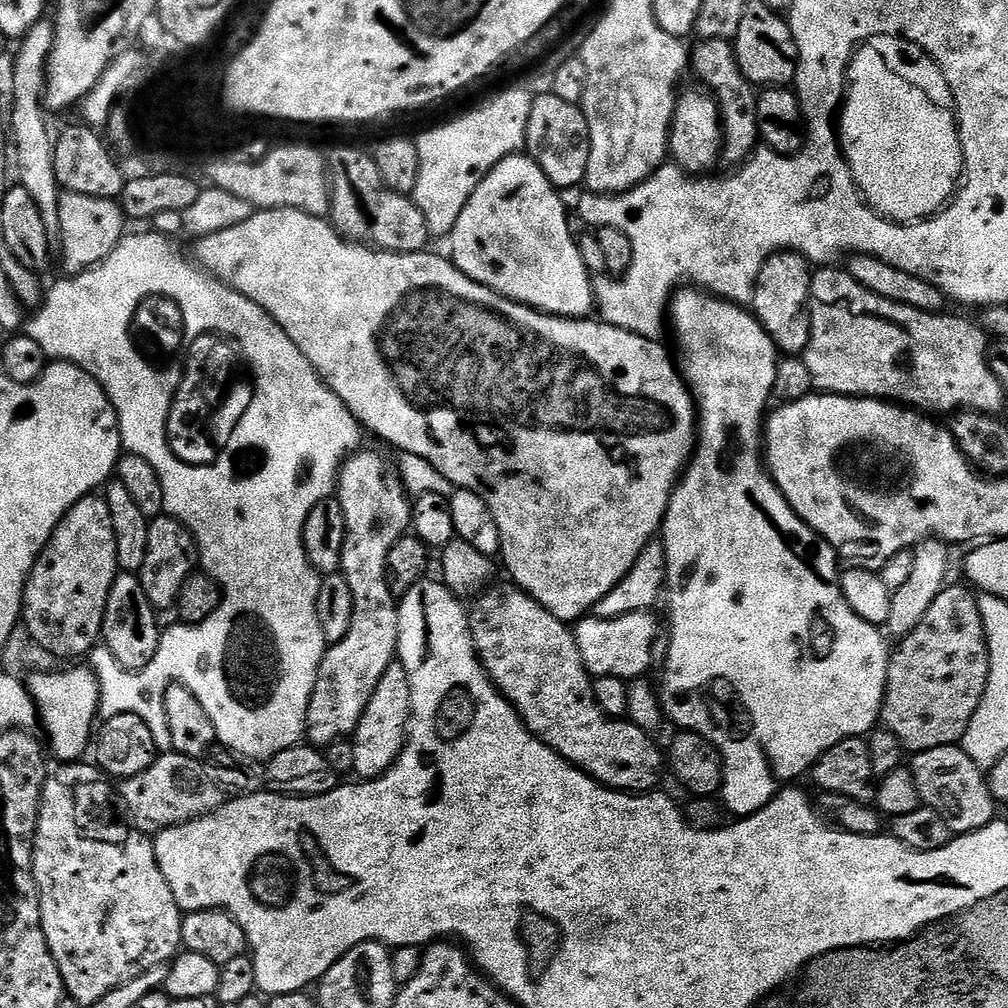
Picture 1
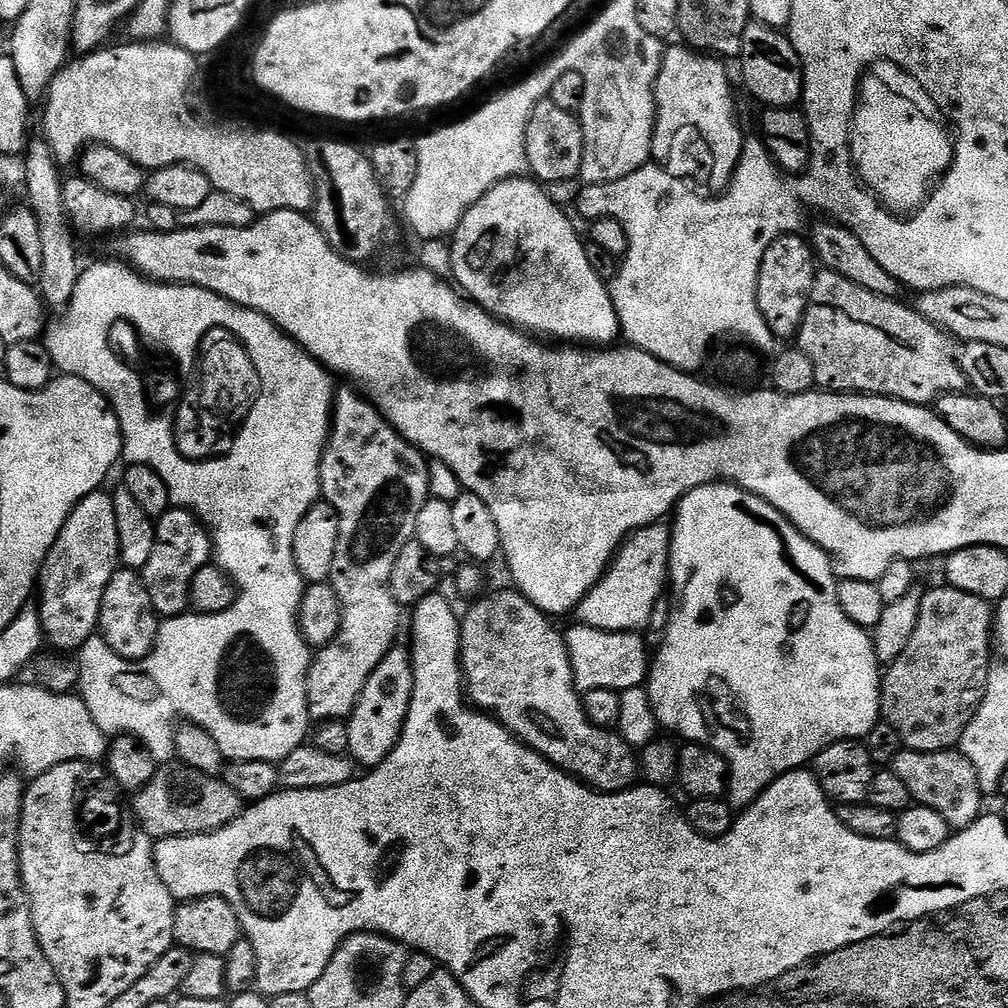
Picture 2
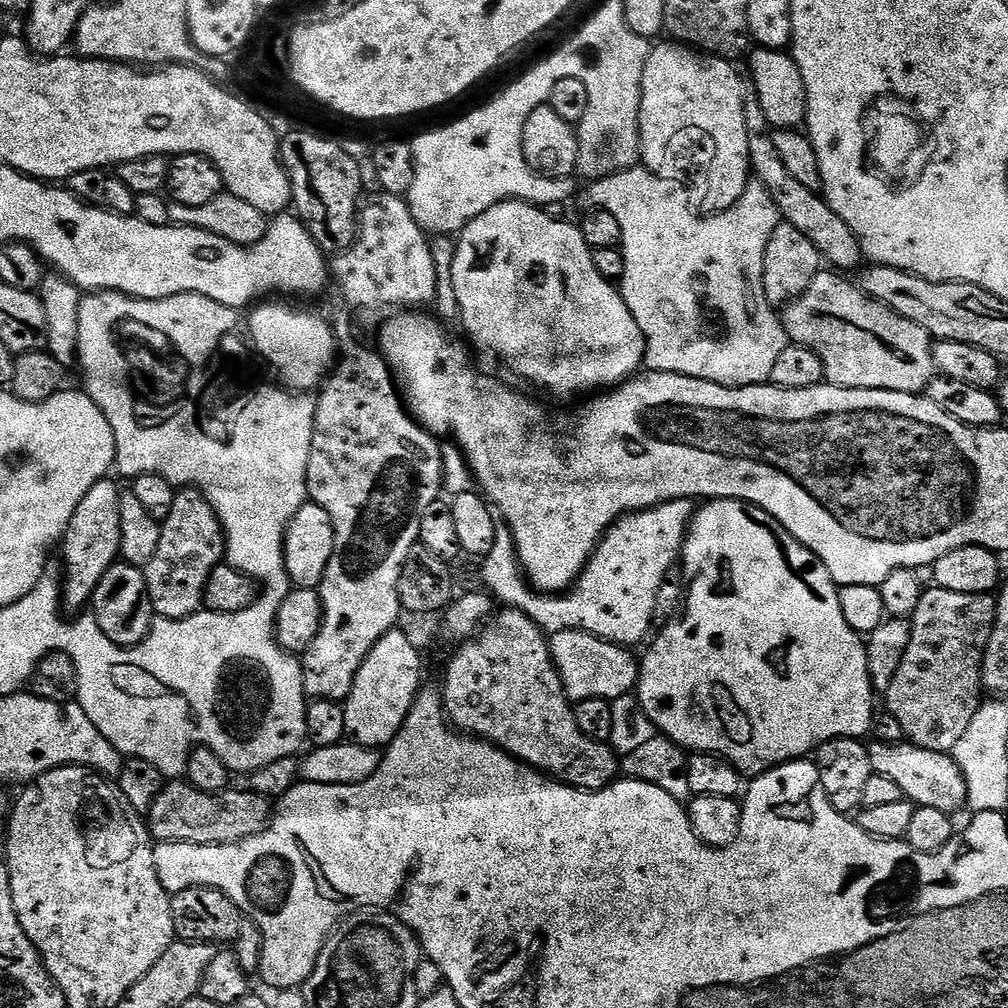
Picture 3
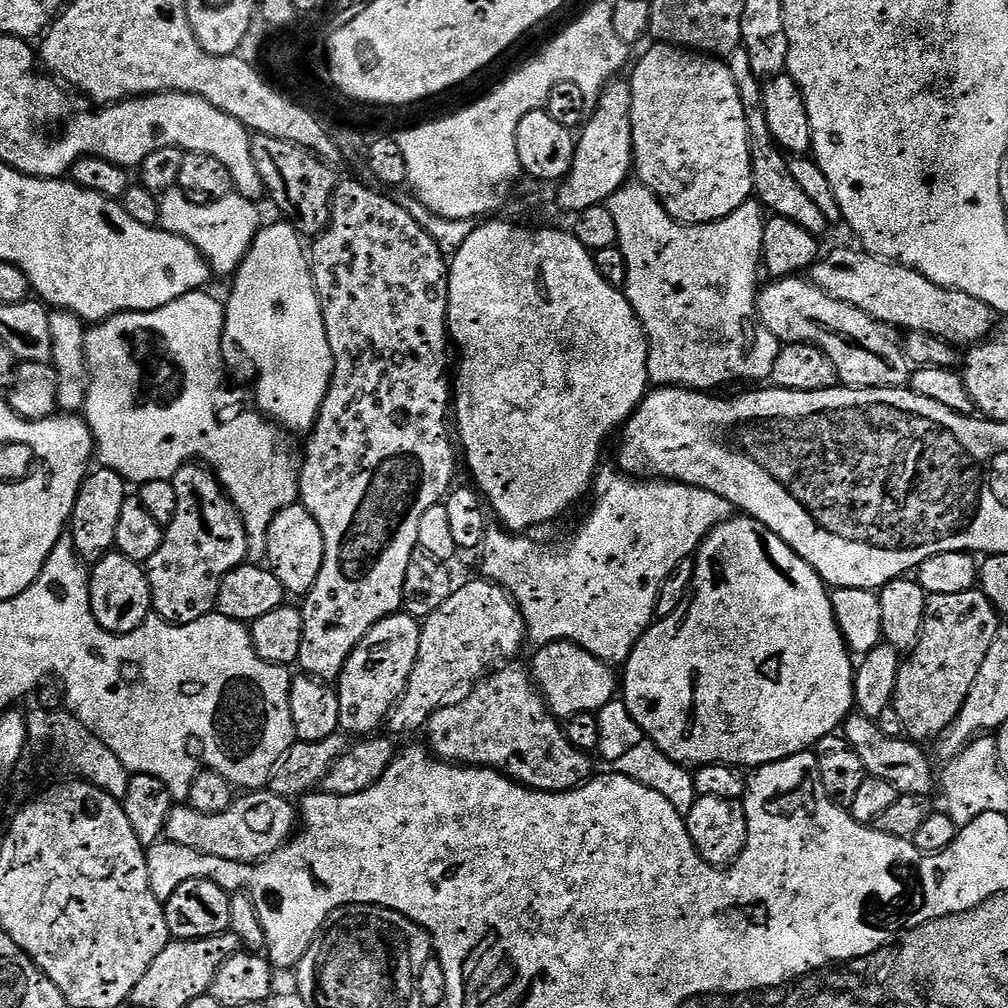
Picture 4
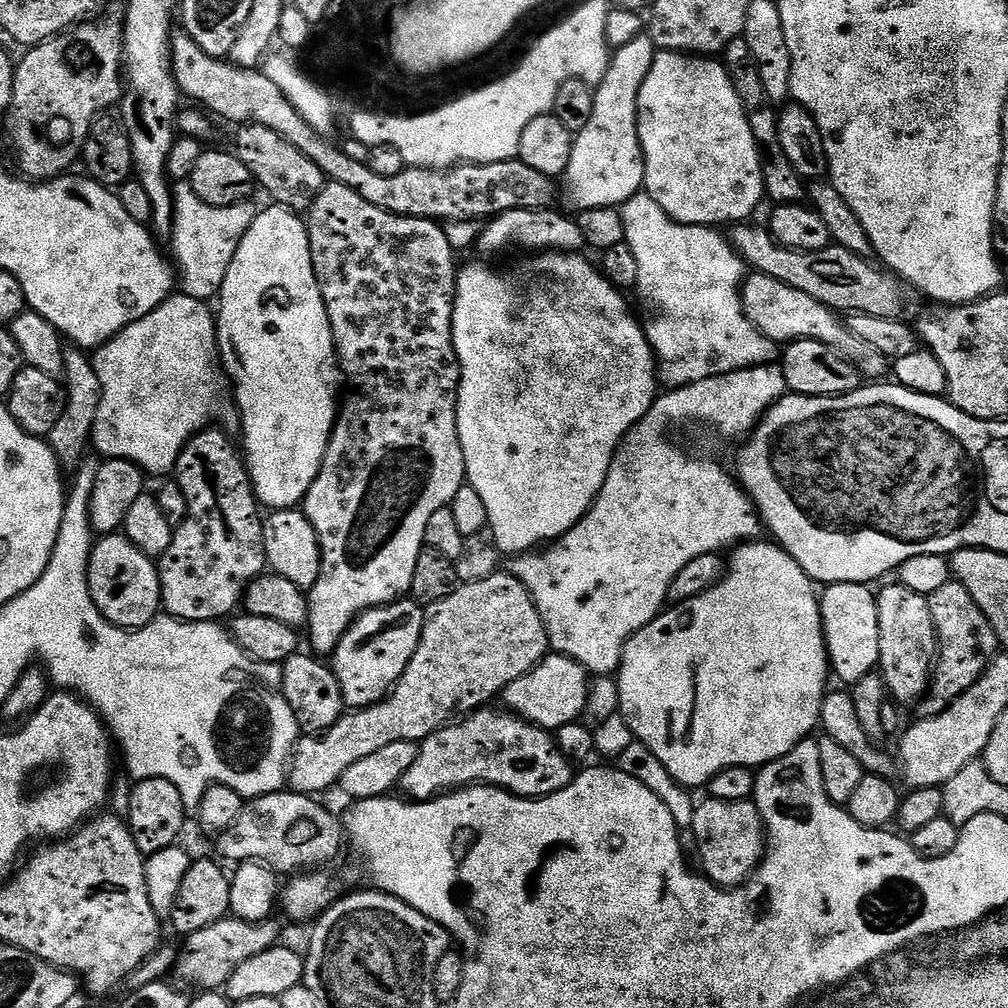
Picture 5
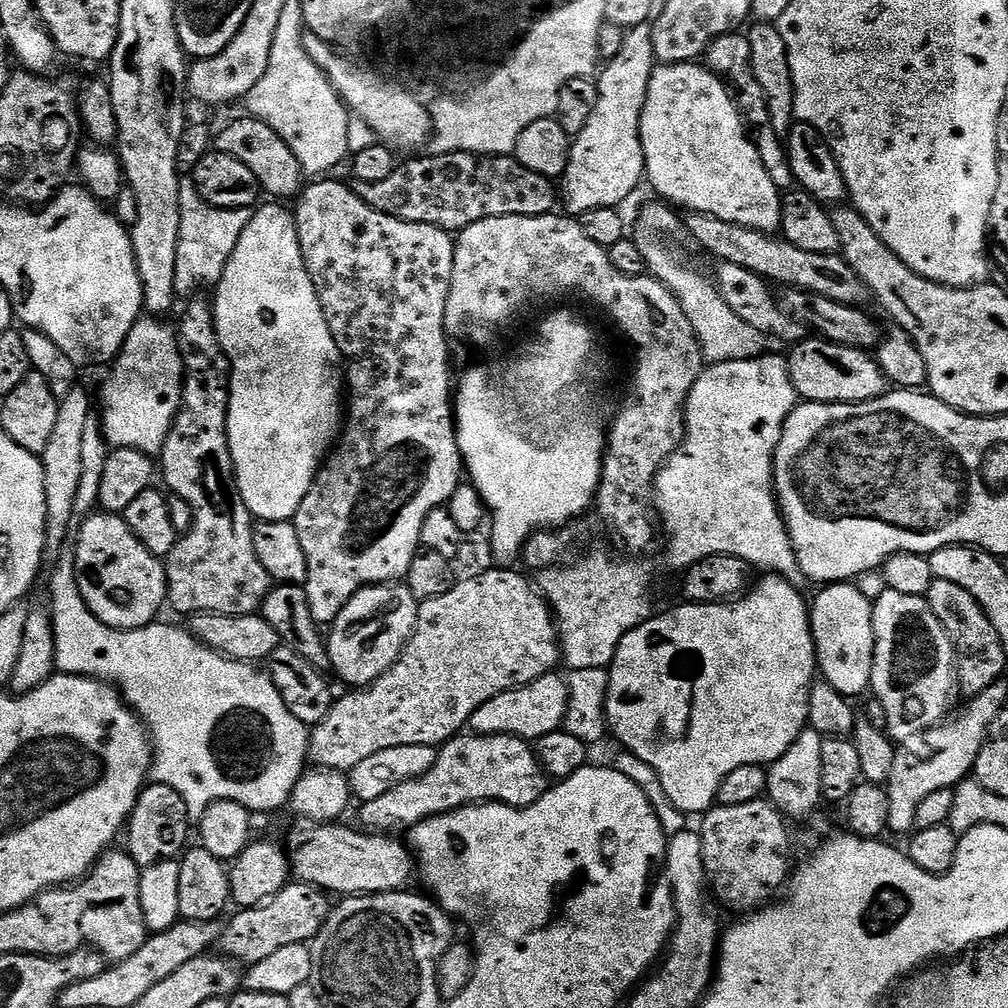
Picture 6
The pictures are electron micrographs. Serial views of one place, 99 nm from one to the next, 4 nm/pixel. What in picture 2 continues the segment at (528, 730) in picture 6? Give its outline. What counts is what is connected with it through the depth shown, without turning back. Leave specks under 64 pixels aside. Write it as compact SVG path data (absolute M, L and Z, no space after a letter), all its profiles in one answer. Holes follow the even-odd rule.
M579 622L573 623L572 629L564 632L564 641L570 654L570 666L574 674L574 682L581 693L590 690L614 690L622 693L641 687L647 681L650 671L650 649L644 642L640 632L611 632L598 630L594 626L586 626Z

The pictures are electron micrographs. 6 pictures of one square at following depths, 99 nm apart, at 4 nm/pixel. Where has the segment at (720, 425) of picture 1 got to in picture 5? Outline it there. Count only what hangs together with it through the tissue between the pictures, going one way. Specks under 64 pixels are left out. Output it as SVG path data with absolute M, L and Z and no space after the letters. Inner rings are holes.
M745 542L737 544L731 549L730 555L732 557L726 560L726 571L720 577L720 581L713 588L706 589L702 594L698 594L694 598L690 598L686 602L669 607L667 610L660 613L655 620L642 630L638 630L638 634L634 634L626 642L624 653L620 659L620 666L618 669L618 683L620 689L620 707L618 714L626 722L626 726L632 731L633 737L642 746L646 746L646 750L650 750L650 754L654 754L654 758L658 758L658 762L662 762L662 766L666 766L666 770L670 770L670 778L677 781L684 789L695 790L694 788L703 789L712 781L712 776L718 774L727 768L751 768L753 770L759 769L765 764L774 762L778 758L782 758L786 754L790 754L794 750L794 746L798 746L803 740L809 739L813 735L812 731L817 731L820 723L820 711L822 710L822 702L826 693L829 691L828 676L830 680L830 665L828 662L828 647L824 641L824 627L822 626L822 618L820 617L820 602L818 599L817 585L804 573L802 566L798 566L798 562L794 562L794 558L789 552L784 551L779 544L775 542L767 542L768 544L760 544L761 542Z

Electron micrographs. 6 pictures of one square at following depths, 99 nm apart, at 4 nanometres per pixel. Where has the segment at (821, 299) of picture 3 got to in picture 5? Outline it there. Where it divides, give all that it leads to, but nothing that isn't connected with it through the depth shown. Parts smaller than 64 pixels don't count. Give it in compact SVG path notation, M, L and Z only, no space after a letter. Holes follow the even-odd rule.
M757 272L745 279L740 297L746 318L756 327L767 340L773 342L791 342L793 340L813 340L822 342L834 354L838 354L846 362L856 367L861 377L876 382L887 377L890 372L890 361L887 356L874 350L872 346L866 346L853 332L848 329L847 323L825 304L819 304L810 294L802 294L802 290L794 290L778 278L770 278L766 274ZM869 376L869 377L868 377Z

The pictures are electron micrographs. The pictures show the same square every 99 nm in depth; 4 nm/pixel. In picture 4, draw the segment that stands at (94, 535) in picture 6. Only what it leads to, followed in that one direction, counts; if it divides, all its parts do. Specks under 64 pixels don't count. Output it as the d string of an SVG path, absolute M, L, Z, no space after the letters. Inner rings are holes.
M113 550L91 565L88 585L90 586L90 602L94 618L98 622L98 626L102 626L108 632L114 632L118 636L127 632L135 632L145 620L149 619L150 613L153 611L147 571L120 552Z

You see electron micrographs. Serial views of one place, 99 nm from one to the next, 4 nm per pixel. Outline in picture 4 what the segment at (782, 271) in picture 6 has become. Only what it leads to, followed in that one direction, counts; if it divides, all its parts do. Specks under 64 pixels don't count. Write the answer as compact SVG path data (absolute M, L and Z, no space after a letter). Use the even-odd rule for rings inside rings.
M856 246L825 251L812 265L810 279L827 296L870 314L885 326L904 328L908 332L928 332L953 346L975 346L987 340L997 327L998 313L986 306L986 302L970 298L965 292L938 286L906 266L871 256Z

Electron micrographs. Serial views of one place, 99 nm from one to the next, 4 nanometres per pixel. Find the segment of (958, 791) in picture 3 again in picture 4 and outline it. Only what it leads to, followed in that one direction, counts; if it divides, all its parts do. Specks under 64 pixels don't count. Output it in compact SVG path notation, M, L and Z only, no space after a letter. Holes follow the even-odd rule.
M853 714L844 721L842 735L848 745L862 758L862 766L869 776L886 778L902 796L906 794L922 794L932 796L934 788L934 772L928 756L923 752L919 743L913 742L904 736L890 738L890 734L882 734L875 720L859 714Z

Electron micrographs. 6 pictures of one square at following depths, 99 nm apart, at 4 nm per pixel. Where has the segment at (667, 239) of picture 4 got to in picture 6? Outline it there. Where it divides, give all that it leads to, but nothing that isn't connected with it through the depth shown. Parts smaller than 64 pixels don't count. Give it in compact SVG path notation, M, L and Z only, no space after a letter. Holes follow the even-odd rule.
M660 200L653 201L641 210L634 239L642 250L642 258L646 258L648 272L657 280L661 280L675 294L686 318L690 318L690 326L694 326L694 334L698 338L705 361L717 364L731 360L749 360L755 356L765 355L767 348L764 347L770 344L769 337L754 330L754 326L742 322L742 318L738 318L738 314L734 314L734 310L730 310L730 306L722 302L715 283L709 277L707 280L702 273L695 272L690 265L683 264L676 257L675 250L660 237L672 236L679 228L681 231L682 220L681 217L679 220L675 216L677 213L667 203Z

